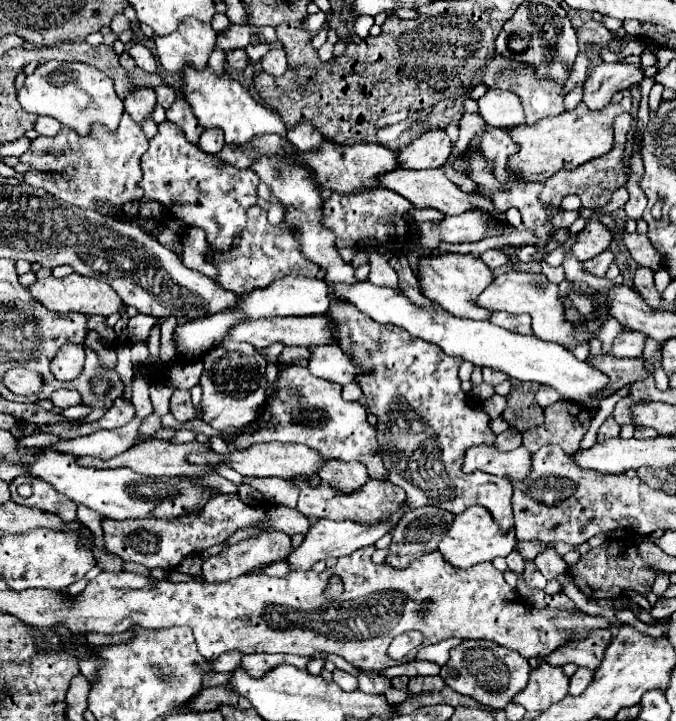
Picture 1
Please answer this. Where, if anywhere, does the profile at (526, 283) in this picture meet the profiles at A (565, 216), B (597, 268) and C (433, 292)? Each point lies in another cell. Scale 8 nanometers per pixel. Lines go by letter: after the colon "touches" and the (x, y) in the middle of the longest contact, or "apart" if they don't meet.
A: apart
B: apart
C: touches (480, 293)

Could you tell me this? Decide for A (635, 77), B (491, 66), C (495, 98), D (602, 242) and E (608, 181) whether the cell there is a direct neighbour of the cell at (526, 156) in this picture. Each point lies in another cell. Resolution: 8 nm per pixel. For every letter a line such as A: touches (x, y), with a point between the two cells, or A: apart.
A: touches (594, 109)
B: touches (544, 117)
C: touches (514, 125)
D: apart
E: touches (596, 157)

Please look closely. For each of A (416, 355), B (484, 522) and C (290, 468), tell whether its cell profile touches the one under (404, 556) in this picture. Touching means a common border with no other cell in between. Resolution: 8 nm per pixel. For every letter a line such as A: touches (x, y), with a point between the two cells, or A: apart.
A: touches (433, 505)
B: touches (447, 531)
C: apart

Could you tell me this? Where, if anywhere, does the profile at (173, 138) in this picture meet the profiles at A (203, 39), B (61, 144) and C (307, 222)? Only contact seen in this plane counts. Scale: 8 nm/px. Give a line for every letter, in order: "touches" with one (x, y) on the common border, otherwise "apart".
A: apart
B: touches (141, 169)
C: touches (256, 174)

